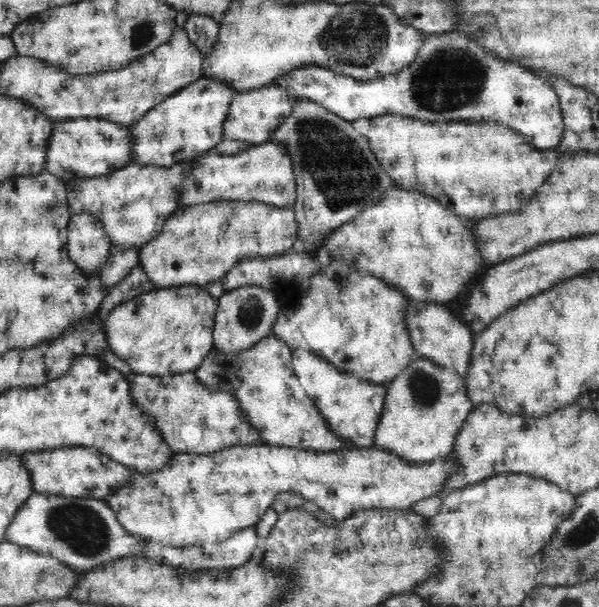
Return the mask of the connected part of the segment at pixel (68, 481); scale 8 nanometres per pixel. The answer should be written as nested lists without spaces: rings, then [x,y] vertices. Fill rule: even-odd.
[[[91,446],[56,447],[54,450],[25,453],[21,456],[21,461],[31,473],[35,493],[104,500],[107,494],[113,494],[121,486],[133,482],[133,469],[105,454],[97,454],[97,450]]]

